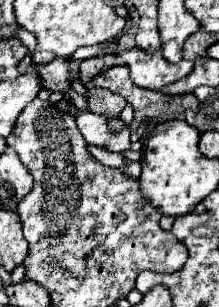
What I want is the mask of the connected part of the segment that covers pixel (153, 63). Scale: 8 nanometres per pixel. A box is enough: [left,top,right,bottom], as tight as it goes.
[120,48,194,90]

